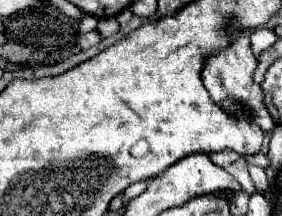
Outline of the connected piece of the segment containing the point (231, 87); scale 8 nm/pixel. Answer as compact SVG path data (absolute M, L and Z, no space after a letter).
M235 31L231 35L231 45L227 49L209 53L203 63L201 79L215 103L227 97L235 97L241 99L245 105L253 105L253 111L257 111L263 105L263 91L257 83L253 83L253 71L257 67L257 59L249 47L249 33L251 31Z

